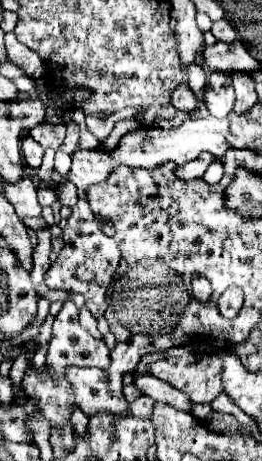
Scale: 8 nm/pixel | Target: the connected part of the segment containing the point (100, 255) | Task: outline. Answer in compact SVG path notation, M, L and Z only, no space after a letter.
M78 199L78 203L72 207L72 217L64 225L62 239L64 239L64 249L46 271L44 277L46 285L50 289L66 289L66 291L82 293L86 297L86 309L94 317L102 317L106 311L104 293L108 291L120 263L120 251L116 241L102 233L98 219L94 217L88 201L84 199Z

